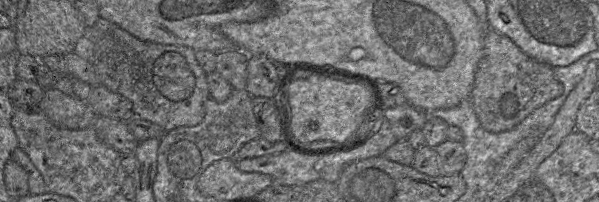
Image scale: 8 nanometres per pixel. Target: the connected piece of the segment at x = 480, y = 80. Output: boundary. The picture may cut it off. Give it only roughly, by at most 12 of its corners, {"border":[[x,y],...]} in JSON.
{"border":[[492,29],[470,94],[486,131],[560,96],[551,66]]}

